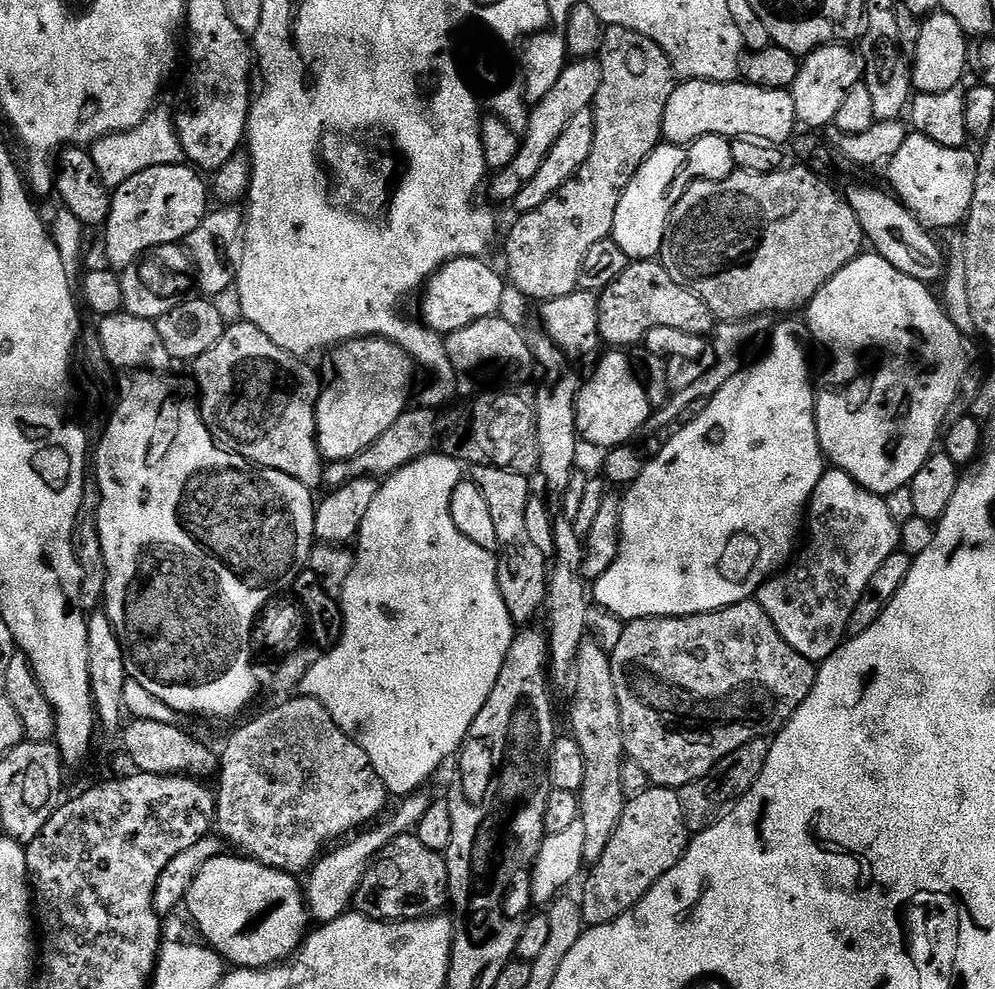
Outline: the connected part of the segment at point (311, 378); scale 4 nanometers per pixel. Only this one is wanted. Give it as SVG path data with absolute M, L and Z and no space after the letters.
M247 322L229 323L224 329L222 338L206 350L191 365L196 375L198 392L198 407L204 424L212 439L233 452L257 464L260 468L273 468L279 472L290 474L298 482L310 489L316 490L324 483L326 461L320 454L316 441L316 404L320 400L322 380L316 377L316 372L301 357L293 356L291 352L282 350L258 326Z

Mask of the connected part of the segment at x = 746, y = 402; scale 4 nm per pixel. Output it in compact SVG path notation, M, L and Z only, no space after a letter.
M777 323L770 333L771 340L772 345L769 346L768 353L757 364L749 363L741 367L739 374L731 376L712 395L712 399L701 407L700 413L692 422L675 429L676 433L661 446L657 456L655 453L649 459L646 470L642 470L640 477L625 491L628 493L622 496L620 544L616 547L616 557L590 588L594 600L596 595L597 602L604 607L601 609L607 615L617 616L620 621L627 622L646 620L649 616L693 616L722 610L726 606L753 599L761 584L769 576L781 571L793 559L794 549L802 532L802 521L806 516L807 502L814 494L814 486L818 486L826 471L826 457L820 451L820 439L816 434L817 389L812 388L812 376L808 373L808 356L804 353L804 344L796 337L796 328L792 324Z

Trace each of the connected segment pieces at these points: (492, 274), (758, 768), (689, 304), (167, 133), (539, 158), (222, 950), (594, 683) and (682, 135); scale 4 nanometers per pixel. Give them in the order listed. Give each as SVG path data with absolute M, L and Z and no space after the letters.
M459 256L442 265L422 289L420 312L423 323L432 331L447 334L462 330L482 318L490 318L501 311L504 304L506 280L487 264L487 259L478 256Z
M767 739L751 740L746 746L738 746L734 754L726 754L705 776L690 782L679 789L682 802L682 818L686 822L689 833L705 832L714 826L742 799L746 790L758 782L758 774L762 774L762 766L766 766L766 758L770 754L770 743Z
M659 259L638 260L629 263L628 269L603 292L599 293L600 338L605 345L616 350L624 350L627 344L639 345L650 330L658 326L670 326L686 334L707 337L715 329L718 321L710 306L702 302L686 286L678 286L670 274L661 266Z
M154 110L130 130L115 132L101 140L92 141L90 154L94 158L94 166L98 166L98 174L102 174L102 182L108 189L115 190L122 186L122 182L130 182L130 178L134 178L134 174L142 174L142 170L185 163L186 157L176 133L172 113L168 110L160 111Z
M599 59L576 60L569 63L568 67L564 69L562 78L558 78L558 82L554 82L550 94L546 94L546 98L542 98L542 102L531 105L529 126L522 135L517 157L491 177L492 196L498 203L504 204L507 200L508 203L514 202L518 198L518 194L522 194L522 190L526 190L526 185L533 180L534 174L538 174L542 162L546 162L546 157L549 156L550 149L554 147L554 142L558 142L562 130L566 130L566 125L572 121L574 114L593 107L601 78L602 70Z
M221 854L206 862L190 886L186 909L192 915L197 930L205 936L207 947L237 968L269 968L271 964L287 960L303 944L310 931L308 901L301 881L296 881L299 879L291 872L271 868L240 854L228 855Z
M585 638L572 664L570 689L572 709L568 720L572 723L570 735L578 742L582 758L586 760L586 779L579 790L580 821L584 827L582 854L585 865L591 866L602 858L614 830L624 813L626 797L622 790L622 766L626 759L622 718L618 714L618 694L614 694L612 657L596 638Z
M684 80L677 83L670 94L670 102L666 102L666 114L662 114L662 136L670 144L693 144L698 138L707 136L753 136L784 146L797 132L798 121L791 91L763 88L747 82L723 84L709 80Z

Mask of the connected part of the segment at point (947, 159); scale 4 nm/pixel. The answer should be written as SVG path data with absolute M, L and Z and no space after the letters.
M912 132L902 142L898 154L887 161L888 180L892 183L891 191L900 203L905 204L920 219L920 223L929 230L952 228L963 225L968 218L968 211L974 198L976 181L975 151L968 152L967 147L951 148L938 146L922 134Z

